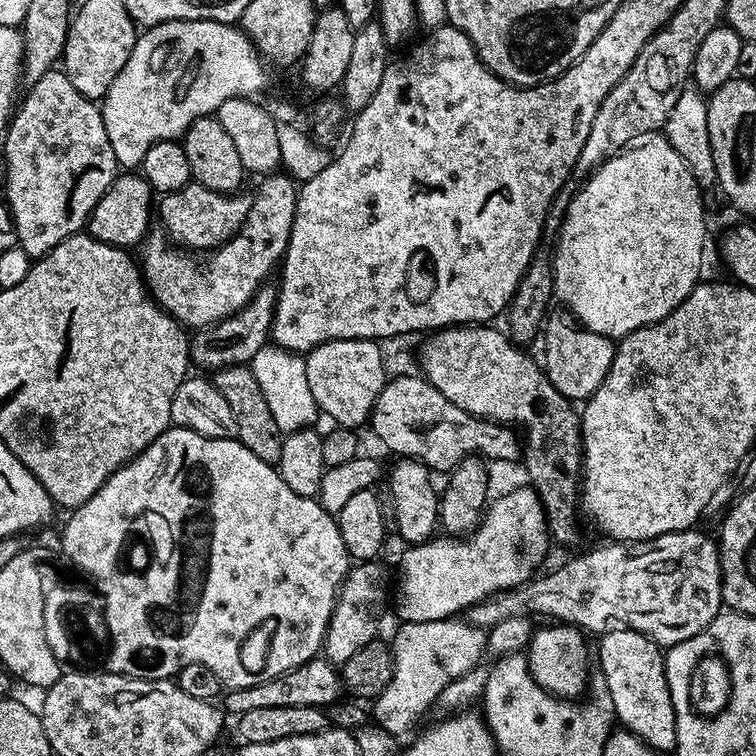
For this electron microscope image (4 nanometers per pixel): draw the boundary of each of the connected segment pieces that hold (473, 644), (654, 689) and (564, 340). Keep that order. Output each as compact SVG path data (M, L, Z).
M449 618L446 620L435 620L434 622L414 622L413 624L401 623L399 625L400 629L396 632L396 637L393 640L390 640L390 647L392 650L392 677L390 682L386 686L386 690L382 690L382 694L377 696L374 703L370 708L371 719L379 726L382 730L386 730L390 735L403 738L407 734L408 730L423 716L424 711L428 707L435 705L439 698L439 695L442 694L442 690L448 683L454 682L455 679L460 679L468 671L474 670L476 667L482 664L482 661L485 659L487 653L487 642L488 642L488 632L485 629L469 624L467 619L464 618Z
M613 627L603 633L600 640L600 672L612 699L611 711L621 720L623 727L657 753L675 753L676 719L674 702L670 698L670 686L666 682L664 652L648 636L635 632L633 628Z
M563 315L547 317L546 327L542 332L542 336L544 334L543 370L558 390L558 394L573 402L586 402L594 394L594 390L602 386L614 362L616 344L608 336L594 334L589 328L581 326L575 316Z

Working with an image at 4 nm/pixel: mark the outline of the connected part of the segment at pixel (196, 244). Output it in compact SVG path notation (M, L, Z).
M193 182L182 190L166 192L159 197L158 220L164 223L163 231L179 247L185 250L211 250L220 247L240 229L251 205L251 195L215 192Z

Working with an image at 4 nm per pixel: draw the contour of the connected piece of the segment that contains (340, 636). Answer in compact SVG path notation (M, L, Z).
M356 562L349 567L346 583L336 601L336 608L330 614L328 629L324 635L323 655L331 664L345 664L354 654L377 639L380 619L384 616L384 607L390 604L390 584L388 572L380 562Z

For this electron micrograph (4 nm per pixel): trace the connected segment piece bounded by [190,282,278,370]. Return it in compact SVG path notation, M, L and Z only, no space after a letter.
M265 282L252 295L252 301L232 316L219 320L210 328L199 329L190 340L190 360L193 365L207 370L225 368L231 364L248 364L269 343L272 319L276 313L278 288L275 283Z

